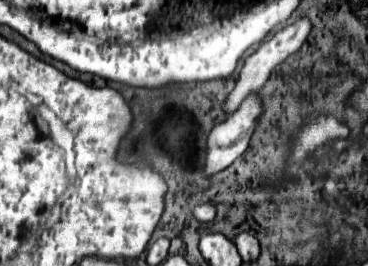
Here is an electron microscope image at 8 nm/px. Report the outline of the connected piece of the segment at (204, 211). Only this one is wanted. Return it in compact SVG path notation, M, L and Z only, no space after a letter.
M198 205L198 207L194 207L194 217L202 223L212 221L214 219L214 207L212 205Z

